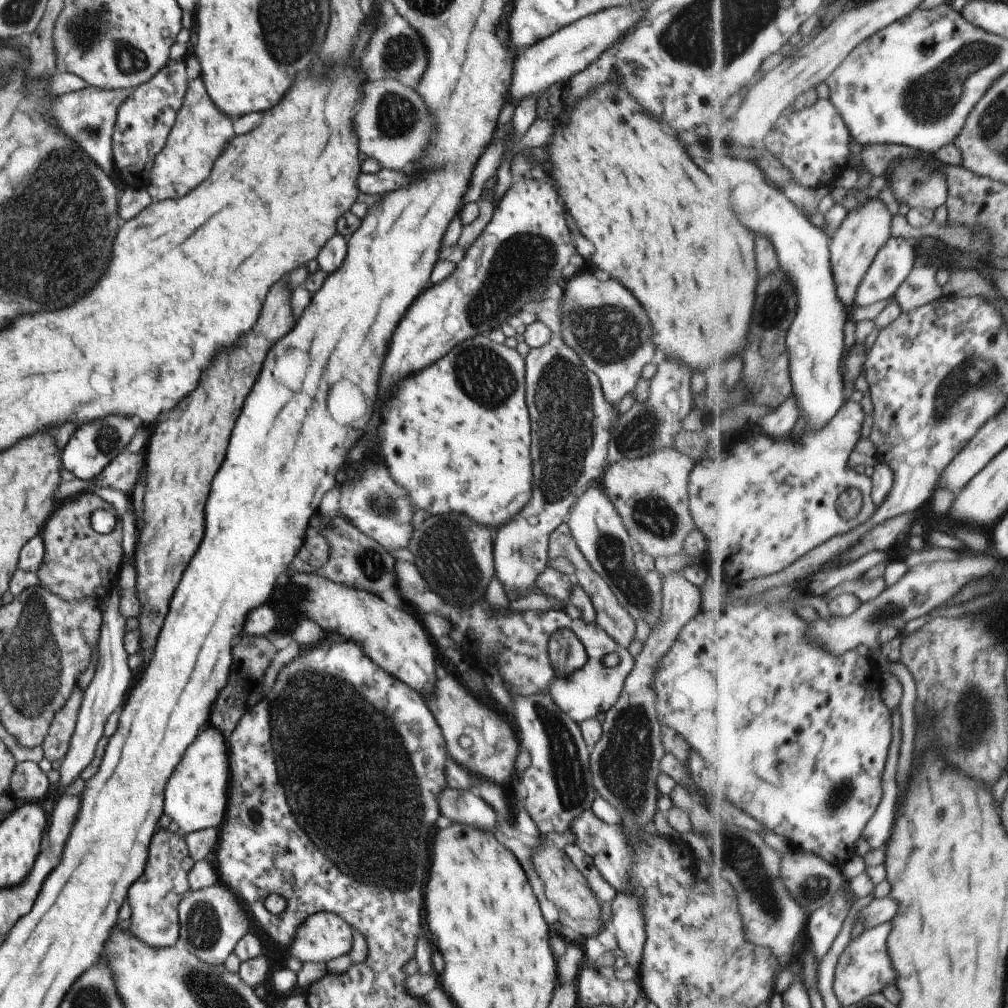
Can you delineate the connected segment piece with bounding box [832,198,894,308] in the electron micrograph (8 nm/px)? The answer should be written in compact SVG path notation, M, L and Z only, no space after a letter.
M867 198L862 206L853 208L832 238L834 276L842 302L846 302L849 308L856 306L862 281L880 250L892 238L892 220L892 212L884 202L879 198Z

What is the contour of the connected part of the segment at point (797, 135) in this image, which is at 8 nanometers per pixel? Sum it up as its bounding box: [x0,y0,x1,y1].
[768,99,854,190]

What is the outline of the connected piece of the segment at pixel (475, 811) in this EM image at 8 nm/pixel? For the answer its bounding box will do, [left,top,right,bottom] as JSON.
[438,787,500,832]

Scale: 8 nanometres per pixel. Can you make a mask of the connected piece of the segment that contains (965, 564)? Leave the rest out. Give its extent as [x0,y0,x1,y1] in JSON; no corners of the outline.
[809,556,998,656]

